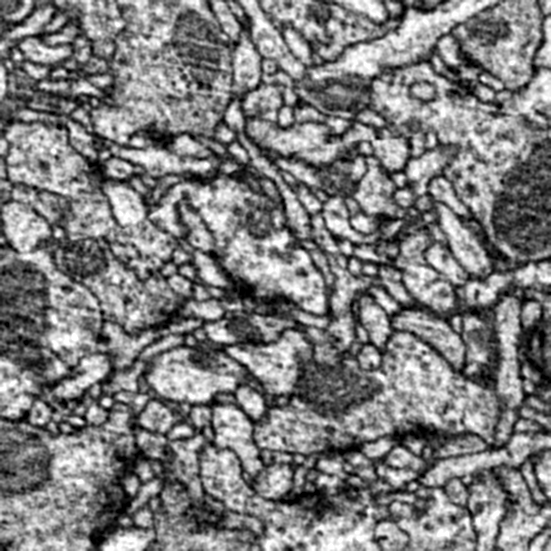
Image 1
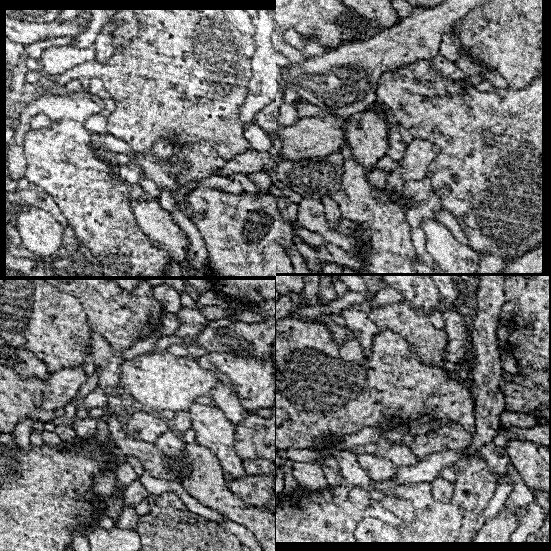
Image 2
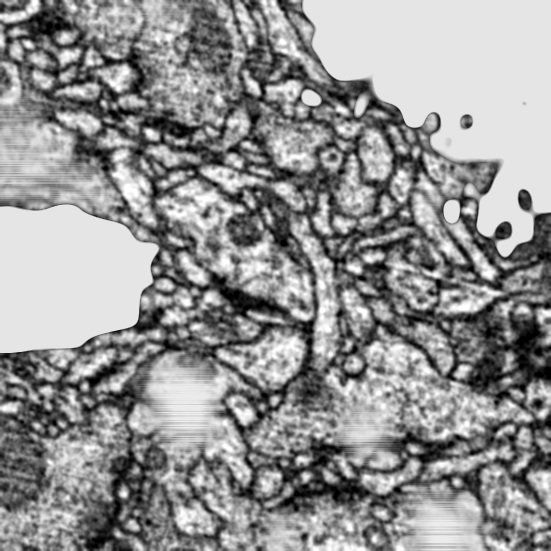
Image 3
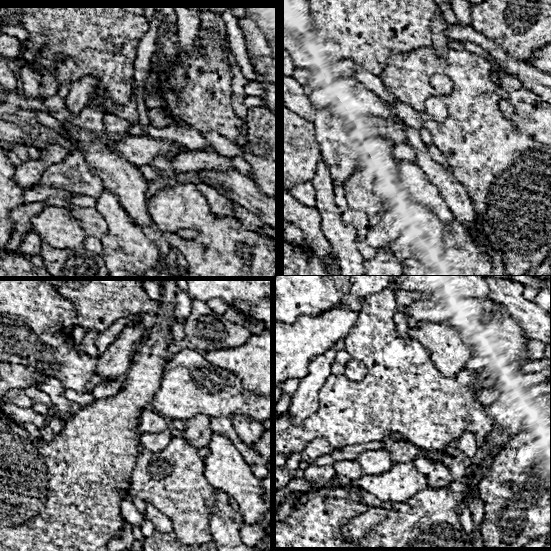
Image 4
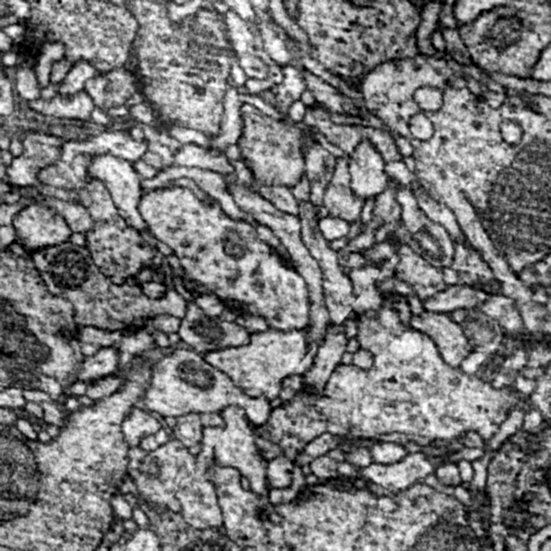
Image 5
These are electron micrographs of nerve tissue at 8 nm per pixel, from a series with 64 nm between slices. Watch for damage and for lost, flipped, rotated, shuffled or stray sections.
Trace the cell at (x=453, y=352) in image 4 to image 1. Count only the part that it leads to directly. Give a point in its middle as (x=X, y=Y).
(x=437, y=333)

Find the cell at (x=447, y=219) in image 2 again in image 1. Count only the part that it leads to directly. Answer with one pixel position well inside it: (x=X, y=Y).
(x=442, y=189)

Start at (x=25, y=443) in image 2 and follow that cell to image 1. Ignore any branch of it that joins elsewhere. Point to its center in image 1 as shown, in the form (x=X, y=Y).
(x=41, y=414)

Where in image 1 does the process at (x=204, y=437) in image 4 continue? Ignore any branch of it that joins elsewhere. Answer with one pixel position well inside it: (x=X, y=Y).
(x=201, y=415)

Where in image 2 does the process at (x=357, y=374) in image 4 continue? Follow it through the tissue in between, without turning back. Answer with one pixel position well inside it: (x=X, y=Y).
(x=351, y=351)

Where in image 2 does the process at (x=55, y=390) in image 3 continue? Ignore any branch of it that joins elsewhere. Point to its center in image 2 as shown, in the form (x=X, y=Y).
(x=86, y=429)

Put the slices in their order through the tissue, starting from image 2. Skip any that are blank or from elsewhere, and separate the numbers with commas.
2, 1, 3, 5, 4

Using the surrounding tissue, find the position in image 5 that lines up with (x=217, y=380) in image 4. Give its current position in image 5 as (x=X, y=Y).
(x=213, y=378)

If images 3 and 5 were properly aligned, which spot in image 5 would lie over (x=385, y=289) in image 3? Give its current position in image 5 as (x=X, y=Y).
(x=393, y=281)

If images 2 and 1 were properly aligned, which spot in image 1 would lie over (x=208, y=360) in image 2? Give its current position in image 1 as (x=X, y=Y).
(x=223, y=353)

